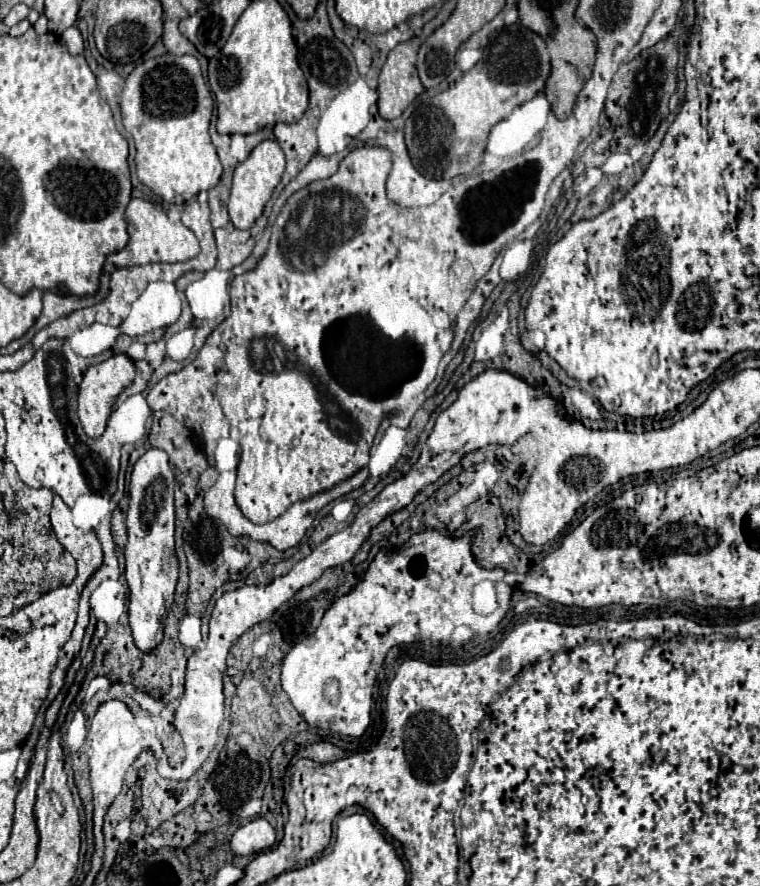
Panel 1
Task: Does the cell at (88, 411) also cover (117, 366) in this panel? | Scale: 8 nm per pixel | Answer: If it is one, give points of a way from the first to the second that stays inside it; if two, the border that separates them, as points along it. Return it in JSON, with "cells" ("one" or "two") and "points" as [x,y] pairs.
{"cells":"one","points":[[89,391],[114,373]]}

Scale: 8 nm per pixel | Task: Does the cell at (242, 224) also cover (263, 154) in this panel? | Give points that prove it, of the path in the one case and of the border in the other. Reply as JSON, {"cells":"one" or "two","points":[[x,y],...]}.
{"cells":"one","points":[[258,188]]}

